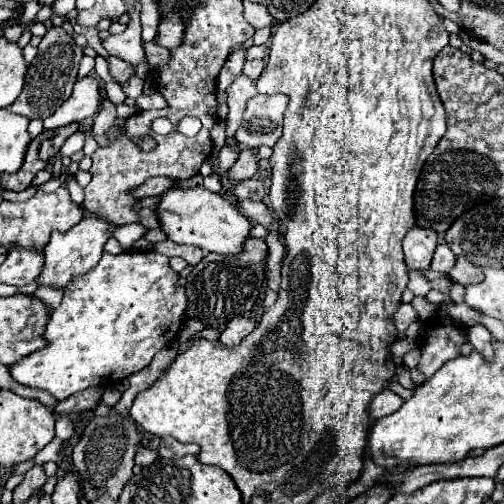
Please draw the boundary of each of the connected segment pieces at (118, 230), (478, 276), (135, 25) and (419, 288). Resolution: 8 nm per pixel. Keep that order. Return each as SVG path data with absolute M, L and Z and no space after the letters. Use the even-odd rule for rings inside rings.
M83 217L79 225L75 225L73 229L61 233L61 231L55 231L51 235L51 241L47 243L43 255L45 255L45 267L43 267L43 273L39 275L39 283L41 285L55 285L55 287L67 287L67 283L77 277L77 275L83 275L87 271L91 271L97 261L101 259L103 255L103 247L107 243L109 237L117 237L119 243L125 249L131 249L131 245L141 239L143 235L147 233L147 227L143 227L141 223L131 223L131 225L111 225L107 223L105 219L101 217Z
M457 257L457 263L449 275L461 285L471 285L471 283L483 281L483 271L479 267L475 267L467 257Z
M135 1L135 13L131 13L131 21L127 31L121 35L109 35L103 39L103 47L109 51L109 55L121 57L129 61L131 65L145 63L145 53L143 53L143 43L141 43L141 23L139 23L139 13L141 13L141 3Z
M409 271L409 285L407 285L415 295L425 295L425 291L429 291L429 281L423 273L415 273Z

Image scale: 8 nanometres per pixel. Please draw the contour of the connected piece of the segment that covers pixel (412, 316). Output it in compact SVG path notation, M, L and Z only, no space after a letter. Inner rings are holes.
M399 305L397 313L395 313L395 327L399 331L405 331L413 321L417 321L417 311L413 309L413 305Z

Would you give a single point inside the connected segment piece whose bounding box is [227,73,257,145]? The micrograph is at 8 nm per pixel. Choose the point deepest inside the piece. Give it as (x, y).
(238, 93)

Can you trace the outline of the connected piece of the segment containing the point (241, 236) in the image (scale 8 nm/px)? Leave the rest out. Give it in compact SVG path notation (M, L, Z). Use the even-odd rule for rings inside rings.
M201 187L187 191L183 189L165 191L157 207L157 215L161 221L161 229L167 233L171 241L193 245L209 253L239 255L251 231L251 223L247 221L247 217L243 217L229 199Z

